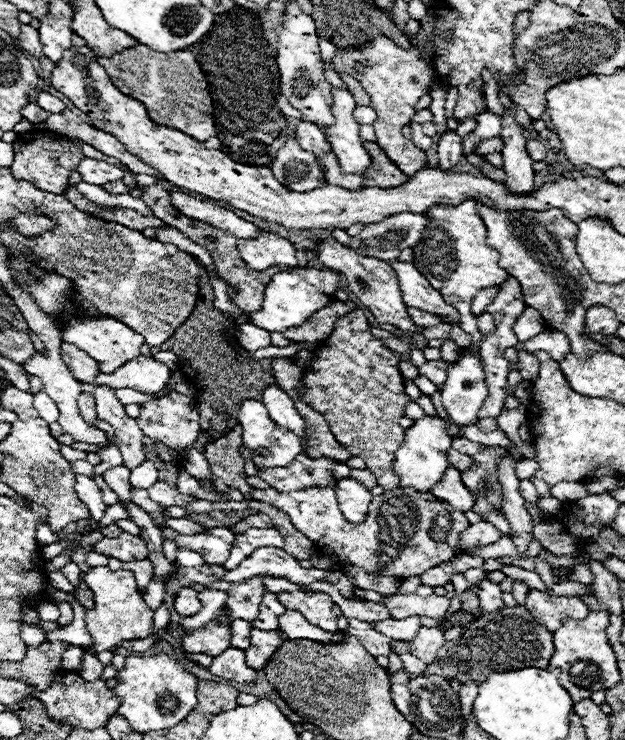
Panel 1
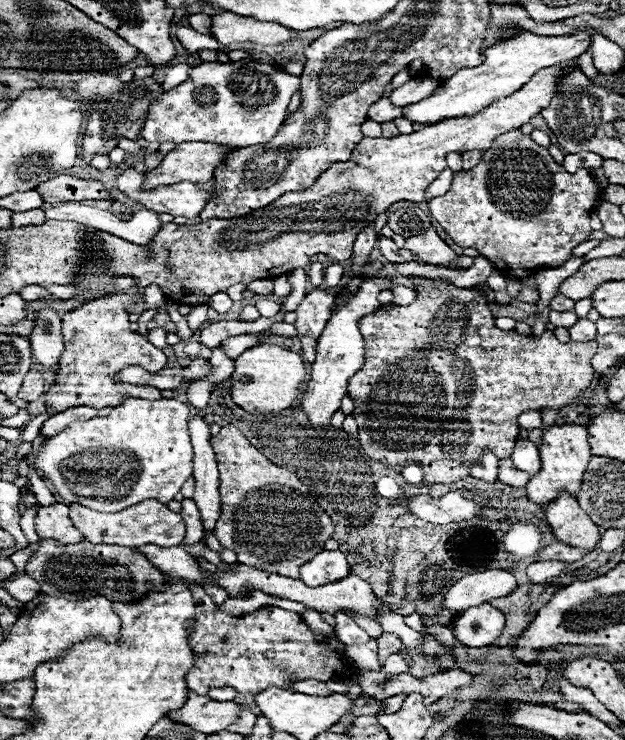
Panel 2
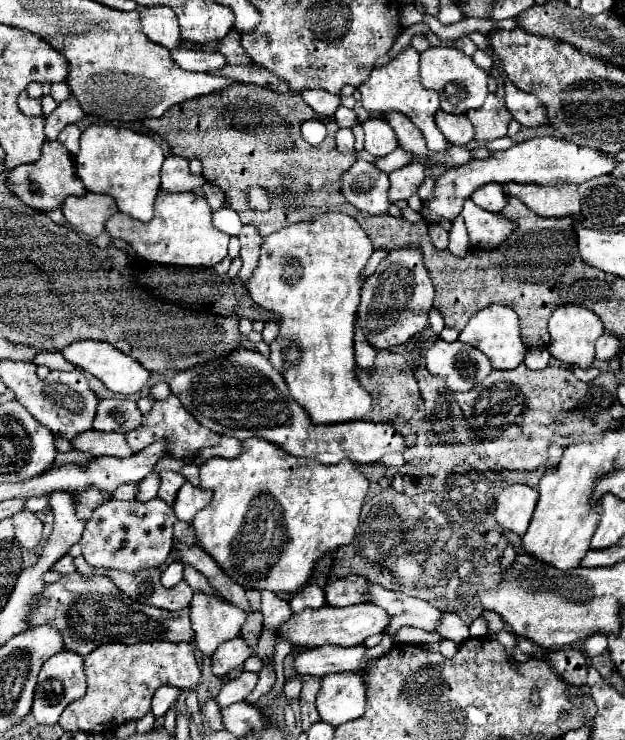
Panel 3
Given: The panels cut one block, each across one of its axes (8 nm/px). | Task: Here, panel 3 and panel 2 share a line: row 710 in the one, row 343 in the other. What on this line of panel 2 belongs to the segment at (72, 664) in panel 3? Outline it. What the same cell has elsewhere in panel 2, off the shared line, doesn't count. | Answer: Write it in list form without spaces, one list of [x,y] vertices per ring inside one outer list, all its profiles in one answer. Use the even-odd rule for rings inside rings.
[[[50,308],[38,310],[34,316],[36,328],[32,332],[32,350],[36,354],[36,360],[46,368],[56,368],[64,352],[60,318]]]

